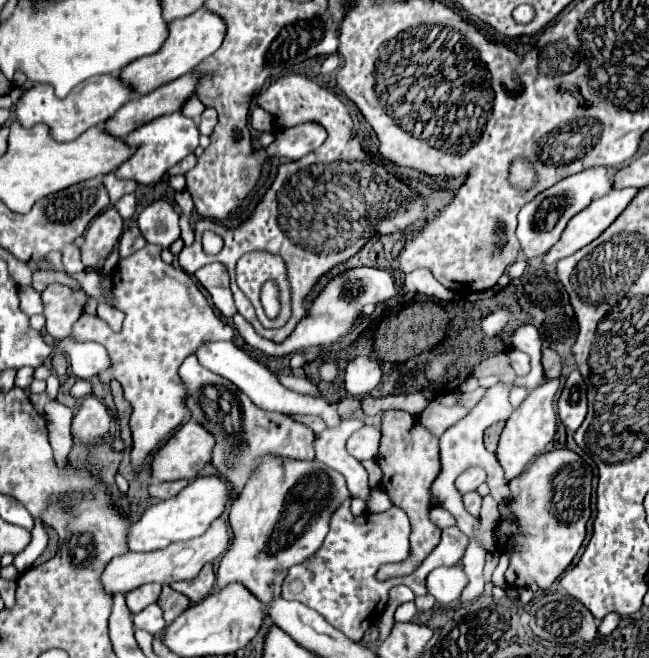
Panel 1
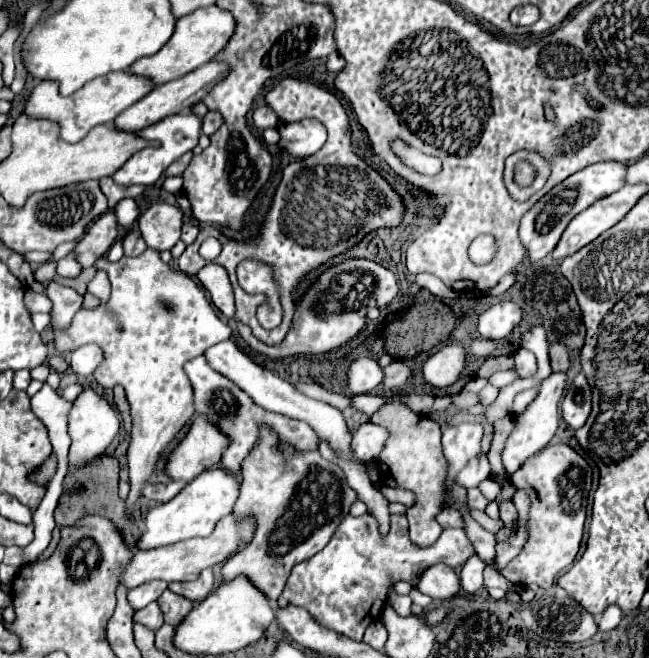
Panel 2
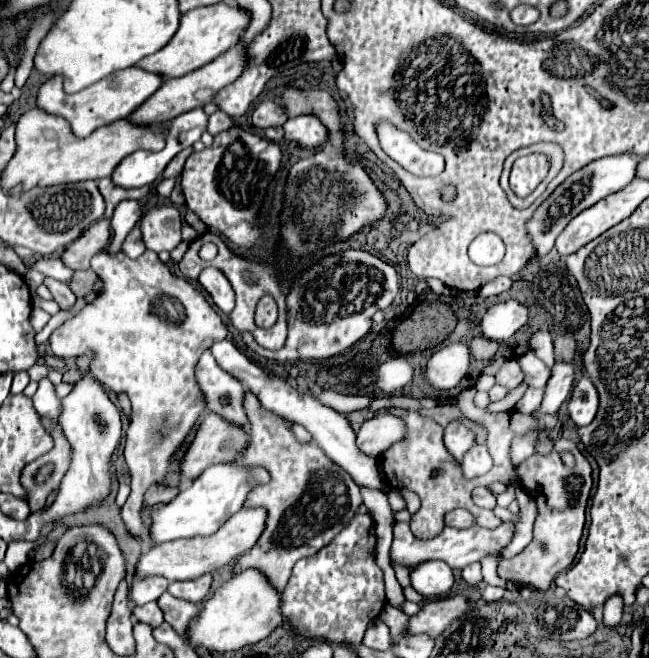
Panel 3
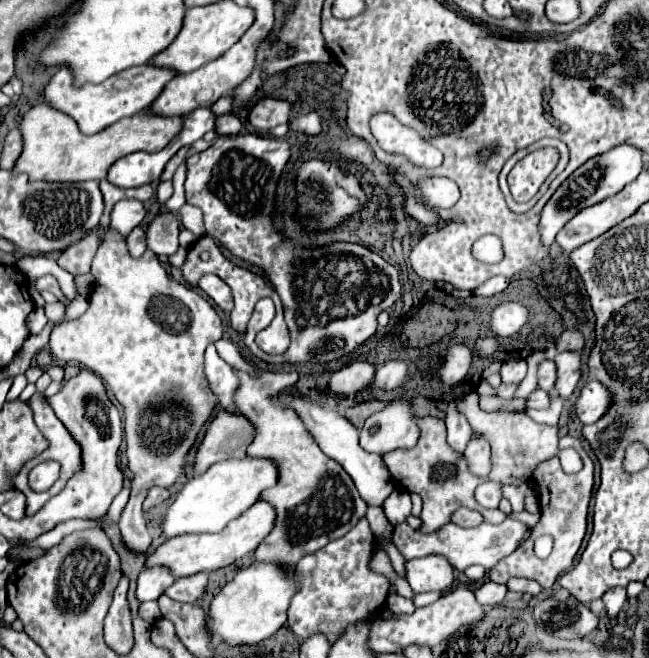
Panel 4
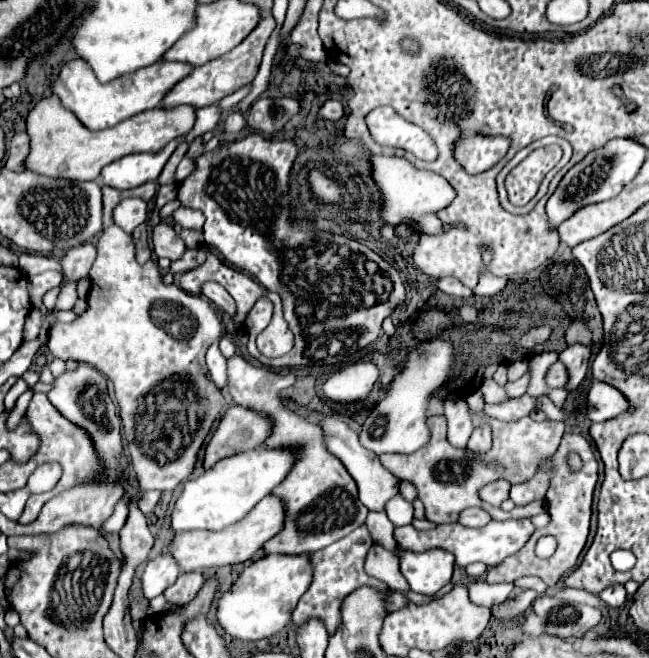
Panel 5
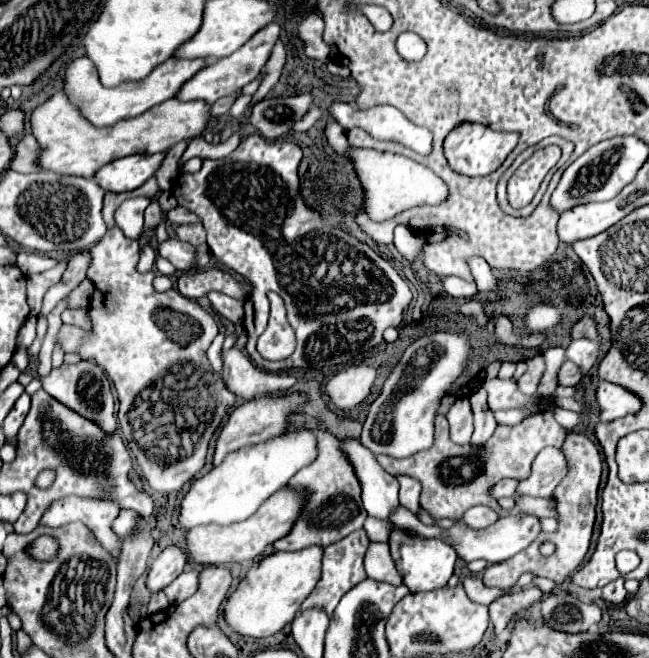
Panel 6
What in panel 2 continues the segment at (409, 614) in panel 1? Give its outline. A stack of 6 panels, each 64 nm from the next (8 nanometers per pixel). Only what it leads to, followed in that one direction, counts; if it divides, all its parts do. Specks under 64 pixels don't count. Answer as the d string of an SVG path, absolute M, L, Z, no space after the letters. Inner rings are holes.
M390 584L390 590L388 590L388 604L390 604L400 616L408 616L408 614L410 614L412 600L410 600L408 596L402 596L402 594L394 592L394 584Z

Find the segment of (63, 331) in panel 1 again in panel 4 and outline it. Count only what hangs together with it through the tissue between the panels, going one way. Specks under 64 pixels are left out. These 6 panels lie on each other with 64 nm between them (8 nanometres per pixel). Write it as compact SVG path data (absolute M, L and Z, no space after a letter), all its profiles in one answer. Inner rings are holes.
M50 274L38 278L34 286L36 286L38 292L42 292L42 290L50 290L50 292L54 292L58 298L62 298L62 292L60 292L60 286L58 286L58 280L56 280L54 276L50 276Z

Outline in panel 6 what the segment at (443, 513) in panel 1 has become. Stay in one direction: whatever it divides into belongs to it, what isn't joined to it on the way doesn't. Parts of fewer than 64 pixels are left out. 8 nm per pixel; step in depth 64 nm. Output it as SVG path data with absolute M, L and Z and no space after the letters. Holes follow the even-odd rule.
M474 506L470 510L464 512L464 522L470 526L470 528L488 528L492 526L500 516L488 508L488 506Z

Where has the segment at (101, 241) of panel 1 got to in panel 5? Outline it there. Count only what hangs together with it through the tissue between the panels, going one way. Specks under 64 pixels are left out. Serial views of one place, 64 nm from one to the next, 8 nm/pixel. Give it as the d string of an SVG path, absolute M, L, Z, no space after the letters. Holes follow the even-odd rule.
M82 244L78 248L68 250L60 262L62 270L64 270L64 278L68 282L78 282L80 278L88 276L90 268L94 264L94 256L96 256L94 244Z

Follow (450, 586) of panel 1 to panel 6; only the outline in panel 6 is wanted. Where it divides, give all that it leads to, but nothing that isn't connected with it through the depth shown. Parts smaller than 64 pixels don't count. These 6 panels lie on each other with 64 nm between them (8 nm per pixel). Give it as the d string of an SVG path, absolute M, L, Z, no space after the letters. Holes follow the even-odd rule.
M390 522L390 526L392 526L390 548L400 548L400 562L396 564L396 568L404 580L404 584L410 588L410 592L426 592L426 590L444 586L454 572L454 564L458 558L456 550L442 540L428 540L422 536L412 536L412 534L408 534L406 528L400 528L394 522Z

